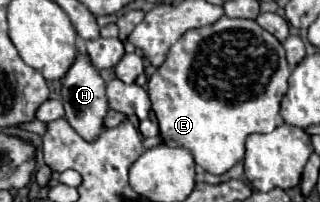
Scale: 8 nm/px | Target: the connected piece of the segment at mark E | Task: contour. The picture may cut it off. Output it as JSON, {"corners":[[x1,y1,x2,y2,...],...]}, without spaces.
{"corners":[[222,16,218,22,214,22,210,26,188,30,170,48,166,62,160,68,156,68,154,76,148,80,148,94,150,94,150,100,152,100,152,110,154,110,154,114,158,118,158,124,160,124,160,136,164,140,164,144,168,144,168,146,182,146,182,148,190,150,194,160,196,160,196,164,202,166,210,174,224,174,224,172,228,172,236,162,240,162,244,158,244,142,246,142,246,138,250,134,254,134,254,132,272,132,278,126,278,122,280,122,278,120,280,100,282,100,282,96,288,90,288,76,290,76,290,68,288,68,282,44,274,38,274,34,270,34,262,26,258,26,256,20,238,20,238,18]]}

